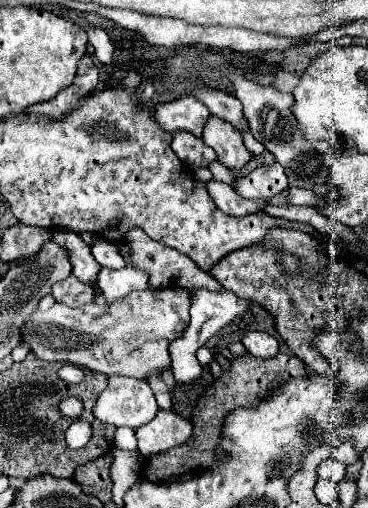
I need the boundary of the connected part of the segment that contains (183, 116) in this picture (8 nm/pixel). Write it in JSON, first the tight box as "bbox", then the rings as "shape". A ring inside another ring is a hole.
{"bbox":[154,96,210,136],"shape":[[[182,96],[168,104],[158,104],[154,108],[154,118],[168,132],[186,130],[194,136],[202,136],[206,120],[210,118],[208,108],[194,96]]]}

